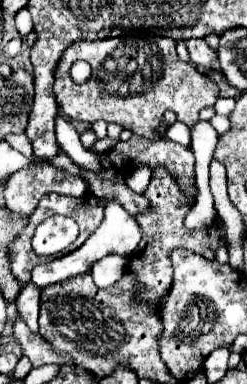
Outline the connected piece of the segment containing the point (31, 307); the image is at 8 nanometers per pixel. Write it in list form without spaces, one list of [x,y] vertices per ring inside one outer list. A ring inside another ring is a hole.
[[[32,282],[22,288],[16,298],[18,316],[30,326],[32,332],[38,332],[38,312],[40,312],[40,288]]]

